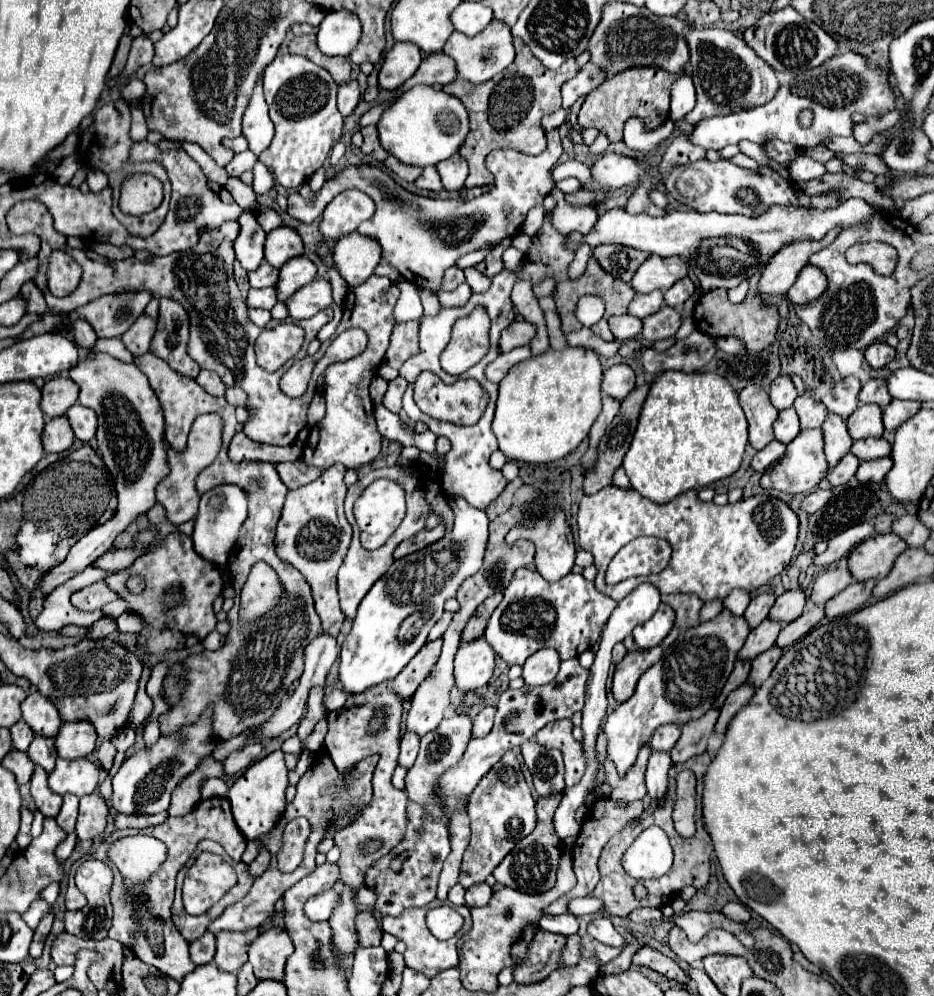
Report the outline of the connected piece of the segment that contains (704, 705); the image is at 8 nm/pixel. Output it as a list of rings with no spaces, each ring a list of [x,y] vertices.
[[[724,609],[714,621],[700,623],[698,627],[682,633],[676,645],[666,651],[664,659],[640,677],[636,693],[628,701],[620,703],[620,707],[606,717],[602,727],[608,741],[606,757],[614,763],[618,775],[626,775],[626,771],[634,765],[638,751],[648,745],[660,725],[676,723],[682,727],[688,721],[700,719],[714,705],[716,695],[732,673],[736,655],[744,645],[748,631],[744,617],[732,617],[730,611]]]

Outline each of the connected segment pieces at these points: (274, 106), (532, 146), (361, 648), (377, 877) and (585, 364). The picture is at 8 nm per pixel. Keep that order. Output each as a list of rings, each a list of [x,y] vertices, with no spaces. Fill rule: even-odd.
[[[280,53],[276,59],[266,67],[264,71],[264,95],[270,109],[270,119],[276,127],[276,135],[270,143],[270,147],[260,155],[260,161],[272,171],[274,179],[286,187],[286,189],[298,189],[302,187],[326,161],[326,157],[332,151],[332,145],[342,135],[342,115],[336,105],[336,93],[338,85],[332,79],[332,75],[324,69],[312,63],[310,59],[302,55],[290,55]]]
[[[518,37],[514,39],[514,47],[516,59],[512,61],[512,65],[508,65],[504,73],[498,73],[490,81],[472,85],[458,77],[452,83],[444,85],[444,91],[456,95],[470,113],[470,133],[458,151],[470,167],[470,175],[464,183],[466,189],[494,183],[494,175],[486,171],[484,165],[486,155],[494,149],[518,149],[528,155],[538,155],[546,149],[546,137],[540,119],[546,113],[554,113],[560,109],[560,87],[578,73],[578,65],[574,59],[568,59],[560,69],[552,71],[544,67],[536,57],[532,57],[530,49]]]
[[[446,495],[446,501],[456,515],[452,531],[422,551],[394,561],[388,573],[384,573],[362,599],[352,631],[340,653],[340,681],[348,693],[362,693],[372,685],[394,679],[426,643],[432,625],[444,613],[446,599],[456,597],[462,581],[480,569],[490,521],[484,511],[472,509],[464,497]],[[408,617],[416,619],[412,635],[402,633],[402,625]]]
[[[408,803],[408,829],[404,841],[386,857],[374,863],[366,875],[366,885],[378,895],[376,911],[380,915],[400,915],[406,907],[428,905],[436,897],[436,885],[442,863],[450,855],[450,835],[444,821],[434,821],[426,809]]]
[[[566,347],[562,351],[548,349],[538,357],[530,357],[518,363],[502,381],[500,381],[500,395],[496,403],[496,417],[494,417],[494,435],[500,443],[500,451],[508,459],[524,461],[524,463],[552,463],[568,453],[572,453],[586,437],[600,415],[602,409],[602,365],[590,349],[580,347]]]

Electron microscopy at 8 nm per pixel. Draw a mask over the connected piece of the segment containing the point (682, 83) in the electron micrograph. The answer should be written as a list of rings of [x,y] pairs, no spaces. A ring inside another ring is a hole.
[[[680,75],[672,83],[672,99],[670,99],[670,119],[678,121],[684,115],[688,115],[696,105],[696,93],[694,93],[694,83],[690,75]]]

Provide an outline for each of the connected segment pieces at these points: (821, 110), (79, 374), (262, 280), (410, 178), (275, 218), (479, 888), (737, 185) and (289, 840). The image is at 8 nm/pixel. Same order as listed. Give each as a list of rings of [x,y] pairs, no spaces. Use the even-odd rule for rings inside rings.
[[[838,53],[836,57],[824,61],[824,65],[818,65],[816,69],[794,77],[788,85],[782,85],[776,97],[766,105],[700,121],[694,127],[692,143],[718,151],[724,145],[736,145],[742,139],[754,143],[780,139],[800,149],[810,149],[832,135],[850,137],[854,127],[852,113],[872,113],[872,117],[882,117],[892,109],[896,109],[896,93],[888,71],[882,67],[872,67],[866,57],[860,57],[860,53]],[[802,109],[814,111],[814,123],[810,129],[802,129],[798,125],[798,113]]]
[[[94,353],[94,357],[88,355],[70,371],[70,379],[80,387],[78,403],[94,409],[98,415],[98,455],[102,457],[108,473],[114,479],[118,507],[110,521],[90,529],[70,549],[66,561],[56,565],[48,575],[42,577],[40,591],[44,595],[52,593],[66,579],[70,579],[84,567],[92,565],[100,555],[104,555],[112,547],[114,539],[124,533],[138,515],[144,515],[156,503],[154,491],[158,483],[170,473],[166,461],[168,445],[164,439],[162,405],[154,389],[150,387],[146,375],[136,365],[122,363],[106,353]]]
[[[262,263],[256,271],[248,273],[248,281],[250,281],[250,287],[256,287],[256,289],[272,287],[278,281],[278,269],[268,263]]]
[[[388,155],[388,159],[384,161],[384,165],[386,165],[390,171],[394,171],[400,179],[404,179],[404,181],[408,181],[408,183],[414,183],[414,181],[420,177],[420,173],[422,173],[422,169],[416,169],[416,167],[412,167],[412,165],[404,165],[404,163],[396,161],[396,157],[392,157],[392,155]]]
[[[266,208],[262,212],[263,213],[258,215],[256,219],[258,223],[260,224],[260,226],[262,227],[262,229],[264,229],[266,233],[269,233],[273,229],[281,226],[282,224],[281,218],[278,215],[278,213],[274,211],[274,209]],[[268,210],[272,210],[272,211],[268,211]]]
[[[486,883],[480,885],[472,885],[470,889],[466,889],[466,905],[468,907],[484,907],[492,897],[492,889]]]
[[[702,159],[692,165],[676,165],[668,177],[662,181],[664,193],[676,199],[682,205],[692,207],[694,211],[716,211],[716,213],[744,213],[750,217],[756,217],[758,213],[764,213],[766,207],[778,203],[778,205],[790,205],[798,201],[796,191],[790,181],[786,181],[778,171],[774,169],[742,169],[734,165],[732,161],[708,161]]]
[[[294,819],[284,829],[284,845],[278,853],[278,869],[284,873],[292,873],[304,857],[304,845],[308,841],[312,827],[306,819]]]

